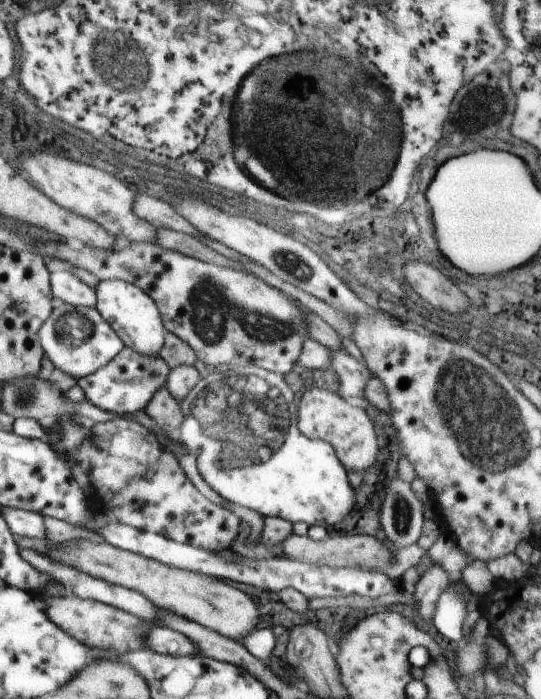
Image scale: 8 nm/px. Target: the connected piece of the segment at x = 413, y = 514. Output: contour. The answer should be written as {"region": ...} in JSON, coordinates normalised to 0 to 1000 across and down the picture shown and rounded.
{"region":[[[734,681],[713,701],[702,750],[717,773],[743,785],[767,778],[780,761],[780,721],[762,698]]]}

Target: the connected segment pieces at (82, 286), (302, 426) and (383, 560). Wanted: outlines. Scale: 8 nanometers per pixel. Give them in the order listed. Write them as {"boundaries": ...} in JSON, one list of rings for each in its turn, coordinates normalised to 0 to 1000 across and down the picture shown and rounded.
{"boundaries":[[[[131,388],[100,389],[96,403],[100,422],[115,431],[144,439],[181,439],[179,415],[166,412],[152,398],[144,398]]],[[[597,549],[567,559],[551,582],[545,591],[549,612],[556,621],[573,628],[593,628],[614,635],[634,667],[654,675],[669,675],[695,662],[699,654],[695,615],[688,601],[669,584],[643,578],[623,561],[606,561],[606,554]]],[[[617,758],[599,774],[580,774],[569,767],[549,767],[542,763],[521,775],[521,784],[534,801],[595,811],[699,814],[713,813],[725,800],[725,793],[717,784],[691,767],[662,764],[656,767],[643,767],[643,764],[640,767],[636,764],[625,767],[625,764],[617,764]]]]}

